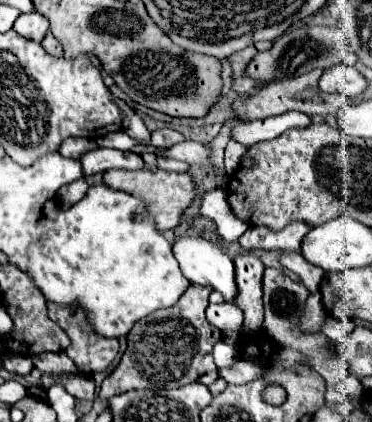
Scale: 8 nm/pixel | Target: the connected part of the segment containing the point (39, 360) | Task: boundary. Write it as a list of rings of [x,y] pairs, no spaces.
[[[41,353],[33,357],[33,363],[38,370],[49,375],[81,375],[75,361],[71,361],[65,353]]]

